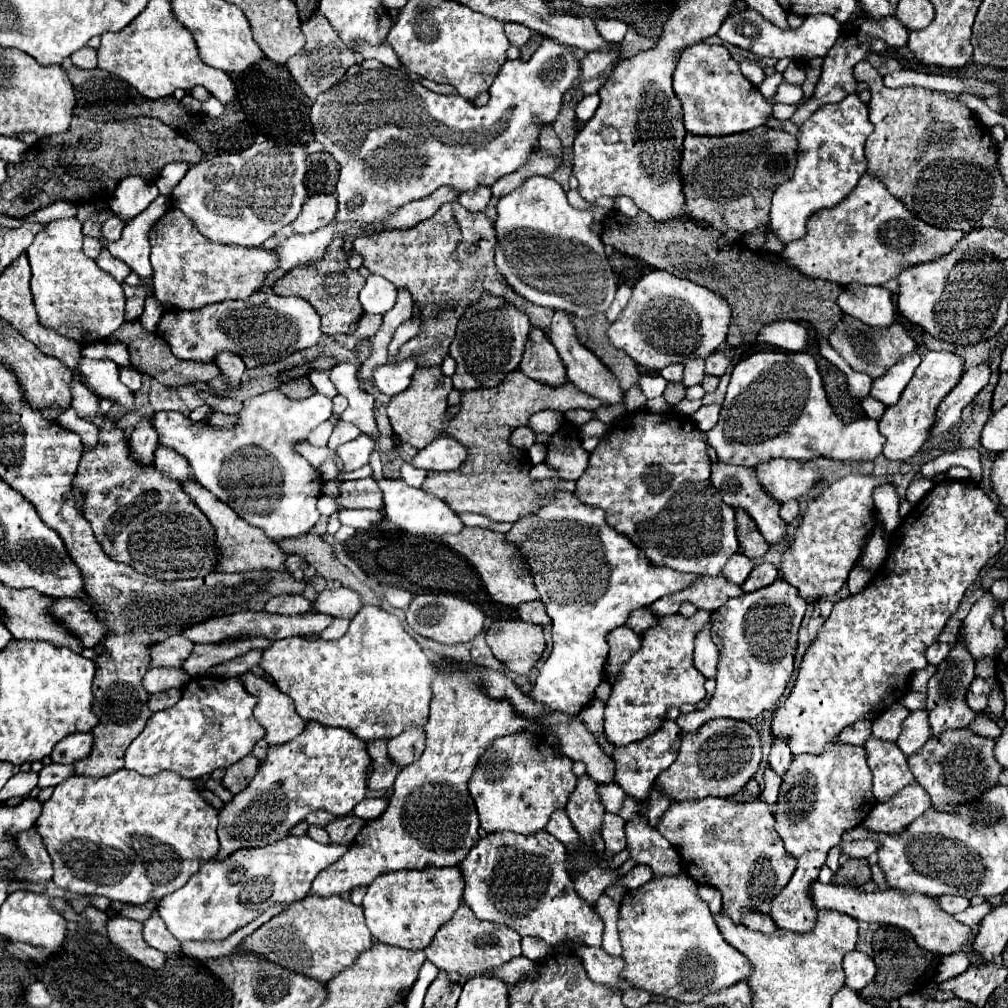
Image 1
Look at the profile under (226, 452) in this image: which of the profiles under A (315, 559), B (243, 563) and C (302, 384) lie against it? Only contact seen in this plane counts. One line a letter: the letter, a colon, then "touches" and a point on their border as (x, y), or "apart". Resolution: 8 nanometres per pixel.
A: touches (293, 536)
B: touches (233, 509)
C: touches (294, 398)

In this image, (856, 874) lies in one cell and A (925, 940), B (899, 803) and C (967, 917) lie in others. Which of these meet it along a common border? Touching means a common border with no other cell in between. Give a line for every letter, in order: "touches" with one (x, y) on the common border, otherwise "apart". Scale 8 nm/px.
A: touches (845, 885)
B: apart
C: apart

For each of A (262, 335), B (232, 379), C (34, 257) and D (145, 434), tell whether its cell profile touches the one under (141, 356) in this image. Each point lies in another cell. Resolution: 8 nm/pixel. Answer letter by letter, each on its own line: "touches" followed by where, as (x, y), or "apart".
A: touches (179, 357)
B: touches (217, 367)
C: touches (115, 331)
D: apart

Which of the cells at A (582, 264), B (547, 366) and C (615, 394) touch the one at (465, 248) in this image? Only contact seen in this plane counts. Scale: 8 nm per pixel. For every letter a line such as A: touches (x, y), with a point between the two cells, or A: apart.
A: touches (506, 281)
B: touches (540, 329)
C: touches (550, 322)

